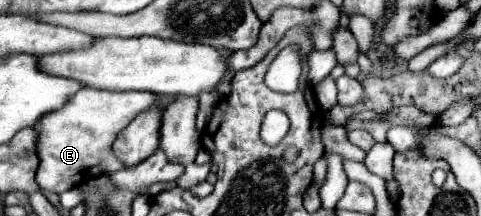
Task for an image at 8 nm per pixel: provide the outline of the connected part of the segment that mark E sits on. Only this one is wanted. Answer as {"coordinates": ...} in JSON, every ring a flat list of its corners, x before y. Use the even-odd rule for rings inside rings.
{"coordinates":[[96,88,80,90,60,112,52,112,44,116,44,120,36,122,38,132,38,156,40,166,36,172,36,182,40,190,46,192,64,192,72,186,80,184,84,172,90,168,98,168,100,172,112,174,124,168,112,154,112,142,116,140,118,132,126,128,136,114,146,112,150,108,166,108,174,102,172,96,152,94,152,92,108,92]]}

